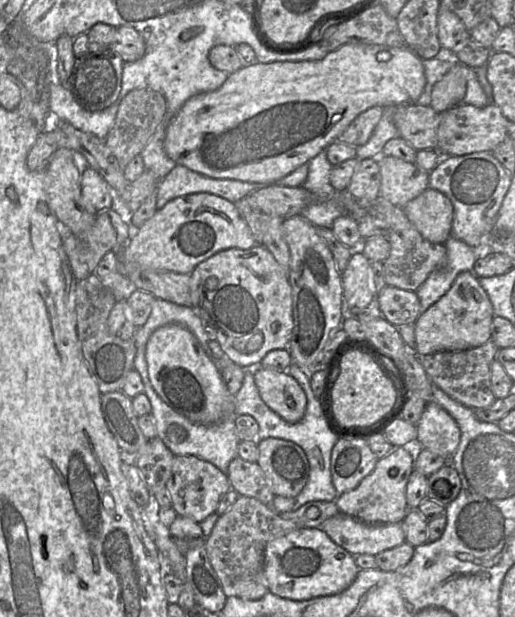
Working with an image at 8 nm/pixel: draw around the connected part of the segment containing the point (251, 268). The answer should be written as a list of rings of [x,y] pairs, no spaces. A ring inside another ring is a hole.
[[[261,244],[247,250],[230,248],[222,250],[199,263],[190,274],[192,308],[204,323],[215,328],[217,341],[231,362],[254,371],[264,356],[275,349],[287,349],[293,326],[292,288],[289,283],[289,270],[284,269],[270,251]],[[257,332],[263,334],[263,343],[256,351],[248,351],[247,344]]]

